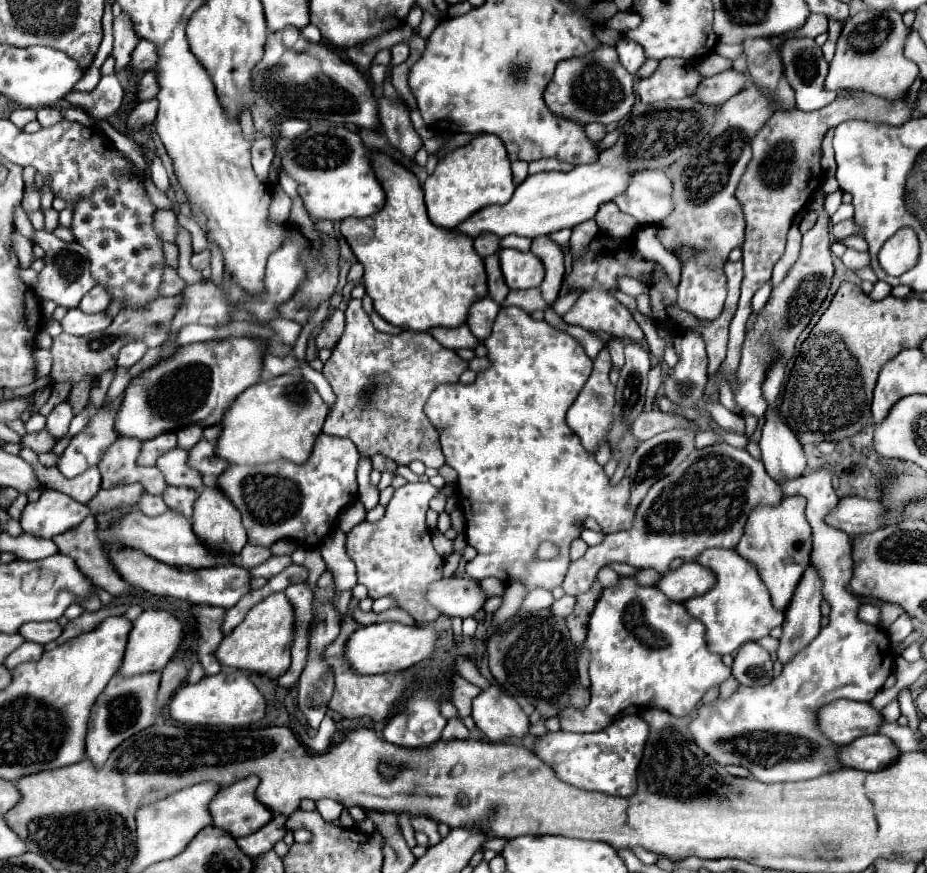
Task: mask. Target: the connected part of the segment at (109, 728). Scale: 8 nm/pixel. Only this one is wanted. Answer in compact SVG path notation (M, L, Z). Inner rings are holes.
M115 674L105 690L99 694L97 702L91 708L89 718L89 732L85 740L85 754L95 764L95 768L103 768L109 754L129 736L149 728L157 720L157 708L155 708L155 694L159 688L159 674L139 674L133 678L123 678L121 674Z

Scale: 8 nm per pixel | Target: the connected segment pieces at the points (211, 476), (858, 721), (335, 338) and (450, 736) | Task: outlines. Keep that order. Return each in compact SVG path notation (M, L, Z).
M205 438L199 440L199 444L195 444L195 446L189 450L189 460L187 460L187 464L203 476L205 484L213 482L213 480L229 466L229 462L223 462L219 456L215 456L215 446L213 446L213 442L209 442L209 440L205 440Z
M835 700L835 704L825 706L819 714L821 730L839 746L847 746L861 736L879 732L883 722L881 710L873 708L871 702Z
M337 310L325 324L323 328L319 330L317 334L317 348L323 350L323 348L329 348L333 350L343 334L343 328L345 328L345 314L341 310Z
M449 720L445 730L443 730L443 736L441 736L443 742L449 742L449 740L467 740L467 738L471 738L471 732L459 720Z

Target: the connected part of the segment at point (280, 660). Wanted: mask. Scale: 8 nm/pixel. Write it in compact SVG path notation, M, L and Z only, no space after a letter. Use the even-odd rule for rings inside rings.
M275 592L263 602L259 602L245 616L245 620L229 636L223 638L215 654L219 662L227 668L251 670L251 672L259 672L269 678L277 678L291 664L293 634L295 634L295 608L285 596L285 592Z

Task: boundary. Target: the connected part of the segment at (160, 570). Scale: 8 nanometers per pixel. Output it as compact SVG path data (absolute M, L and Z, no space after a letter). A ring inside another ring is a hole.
M105 546L115 568L121 572L121 576L125 576L125 580L129 580L129 584L157 594L157 596L171 596L171 598L179 598L179 600L187 600L191 604L207 604L207 606L219 606L219 608L233 608L249 590L249 582L251 582L251 574L247 568L227 562L227 564L217 564L213 568L201 568L201 570L193 570L193 568L177 568L177 566L169 566L169 564L161 564L137 550L127 550L127 548L109 548Z

